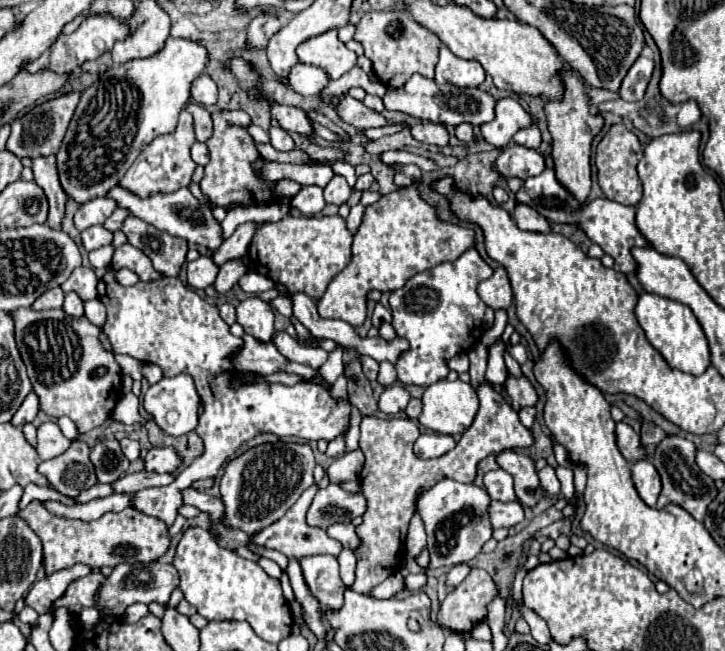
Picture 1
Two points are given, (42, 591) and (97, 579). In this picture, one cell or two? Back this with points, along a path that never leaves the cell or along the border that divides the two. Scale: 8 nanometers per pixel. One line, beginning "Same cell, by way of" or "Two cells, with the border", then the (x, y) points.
Two cells, with the border (54, 609), (54, 603), (63, 596), (69, 584), (92, 573)

